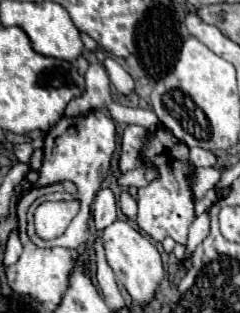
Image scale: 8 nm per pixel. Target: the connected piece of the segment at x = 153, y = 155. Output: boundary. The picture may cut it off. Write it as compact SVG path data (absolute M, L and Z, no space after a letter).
M165 127L149 133L147 143L143 147L145 163L155 167L159 177L151 181L147 187L141 187L137 191L137 203L139 203L139 213L137 213L137 225L151 235L155 241L163 241L167 235L173 237L177 243L187 241L187 229L191 221L195 219L193 215L193 193L191 193L191 165L187 159L187 147L177 141Z

